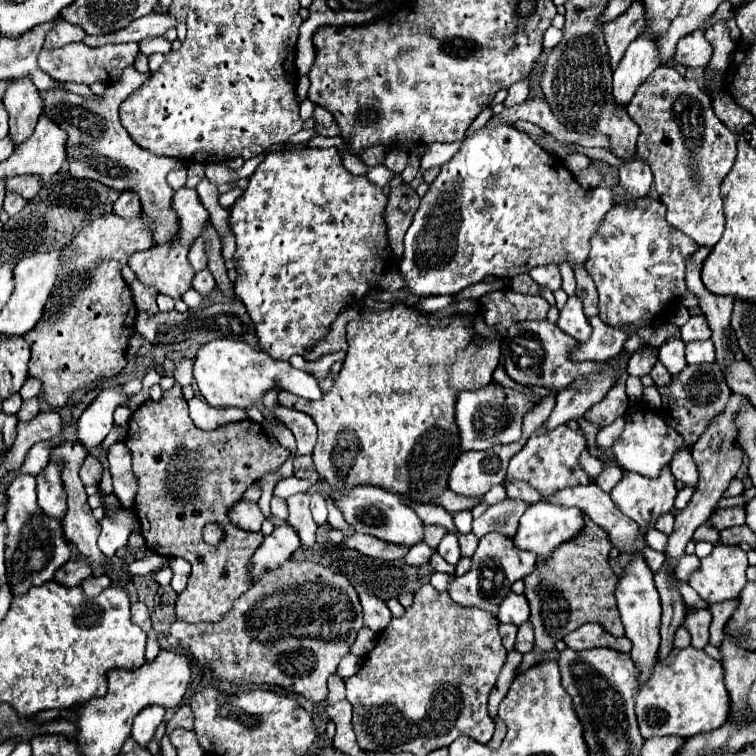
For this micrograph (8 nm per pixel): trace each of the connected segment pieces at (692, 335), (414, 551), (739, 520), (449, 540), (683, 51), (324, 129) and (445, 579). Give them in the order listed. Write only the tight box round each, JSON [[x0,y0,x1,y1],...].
[[680,314,712,342],[404,542,434,566],[708,508,746,532],[436,534,460,564],[674,30,712,66],[314,106,340,136],[430,572,453,592]]

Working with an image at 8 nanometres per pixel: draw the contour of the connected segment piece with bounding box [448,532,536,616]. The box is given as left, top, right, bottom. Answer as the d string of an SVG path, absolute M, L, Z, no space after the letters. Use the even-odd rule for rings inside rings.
M488 532L484 538L480 538L480 544L472 556L472 568L460 580L452 580L448 592L458 604L488 610L496 616L502 598L510 592L510 584L528 576L534 570L534 564L536 554L516 548L514 540L500 532Z

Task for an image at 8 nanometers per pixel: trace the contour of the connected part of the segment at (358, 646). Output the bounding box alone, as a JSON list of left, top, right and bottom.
[350,628,376,656]

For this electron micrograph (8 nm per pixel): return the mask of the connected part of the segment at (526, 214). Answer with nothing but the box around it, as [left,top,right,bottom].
[400,124,614,296]

